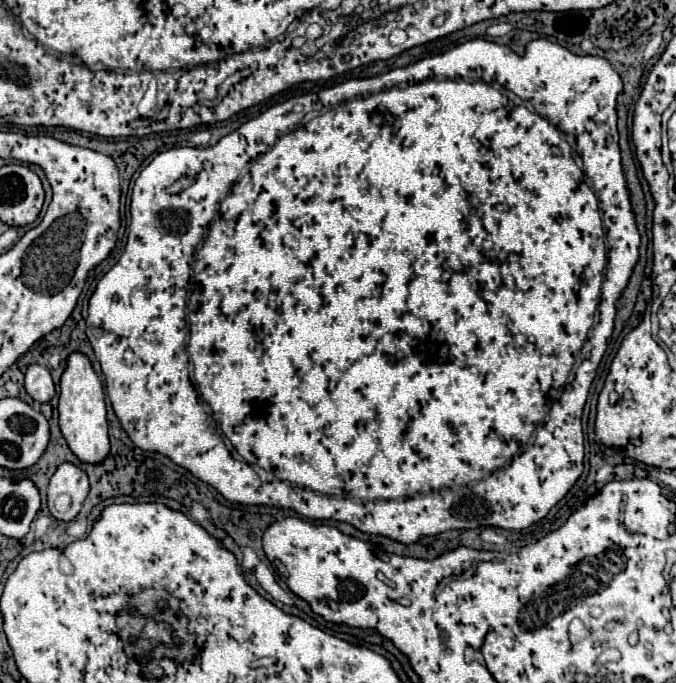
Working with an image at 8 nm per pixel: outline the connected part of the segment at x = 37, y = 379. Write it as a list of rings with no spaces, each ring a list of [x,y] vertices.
[[[42,365],[28,367],[24,387],[26,387],[28,395],[38,403],[50,403],[52,397],[56,395],[56,387],[54,387],[54,381],[50,377],[50,371]]]

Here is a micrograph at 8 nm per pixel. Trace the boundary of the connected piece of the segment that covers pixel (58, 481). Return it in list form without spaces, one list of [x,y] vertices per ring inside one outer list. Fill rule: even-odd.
[[[62,463],[56,469],[56,473],[54,473],[54,477],[50,479],[50,485],[48,485],[48,509],[58,521],[68,523],[80,513],[80,507],[82,507],[86,495],[88,495],[88,475],[72,463]],[[60,493],[66,493],[66,495],[72,497],[72,505],[66,513],[60,513],[60,511],[54,509],[54,499]]]

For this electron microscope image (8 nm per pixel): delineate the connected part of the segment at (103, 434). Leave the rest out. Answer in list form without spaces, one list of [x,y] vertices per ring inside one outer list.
[[[72,353],[68,357],[68,365],[66,365],[66,371],[64,371],[62,381],[60,381],[58,413],[60,413],[62,435],[68,441],[68,447],[72,449],[72,453],[82,463],[90,463],[90,465],[102,463],[110,453],[104,387],[102,387],[100,377],[94,373],[88,357],[84,357],[80,353]]]

